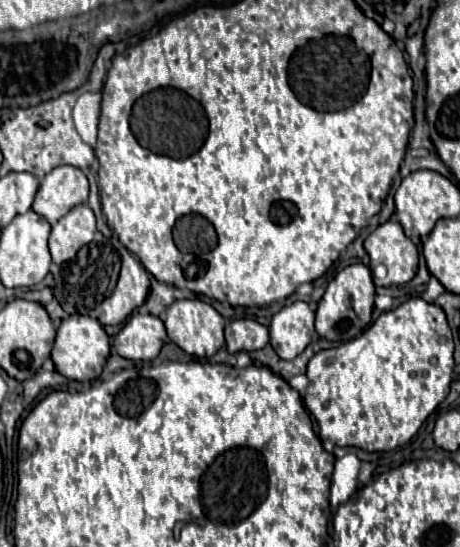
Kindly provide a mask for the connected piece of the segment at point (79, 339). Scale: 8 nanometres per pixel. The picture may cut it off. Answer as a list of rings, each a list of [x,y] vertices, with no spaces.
[[[70,315],[62,321],[56,333],[56,343],[52,347],[52,361],[60,375],[74,379],[74,381],[92,381],[102,373],[102,367],[110,353],[110,337],[106,335],[104,327],[90,319],[88,315]]]

